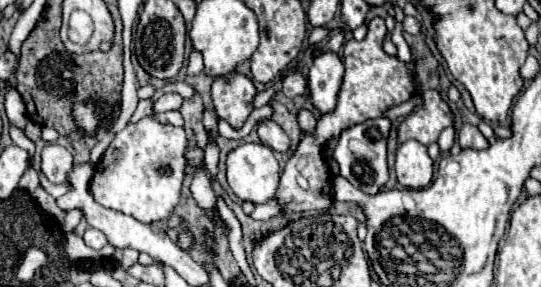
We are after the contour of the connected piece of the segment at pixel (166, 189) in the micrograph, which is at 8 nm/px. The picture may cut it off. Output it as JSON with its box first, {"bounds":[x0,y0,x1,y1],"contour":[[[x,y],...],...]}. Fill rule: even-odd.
{"bounds":[91,116,187,224],"contour":[[[147,116],[137,124],[127,124],[95,166],[95,176],[91,180],[95,202],[133,216],[143,224],[167,220],[179,204],[181,184],[185,178],[185,148],[187,134],[183,128],[161,124],[153,116]]]}

